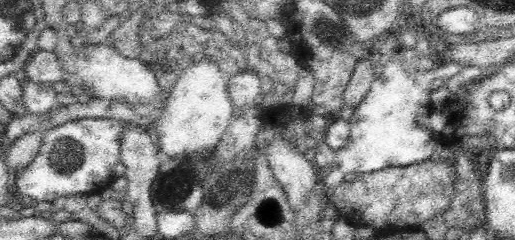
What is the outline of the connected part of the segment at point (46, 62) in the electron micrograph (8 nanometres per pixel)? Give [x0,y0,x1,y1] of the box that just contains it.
[24,50,64,84]

